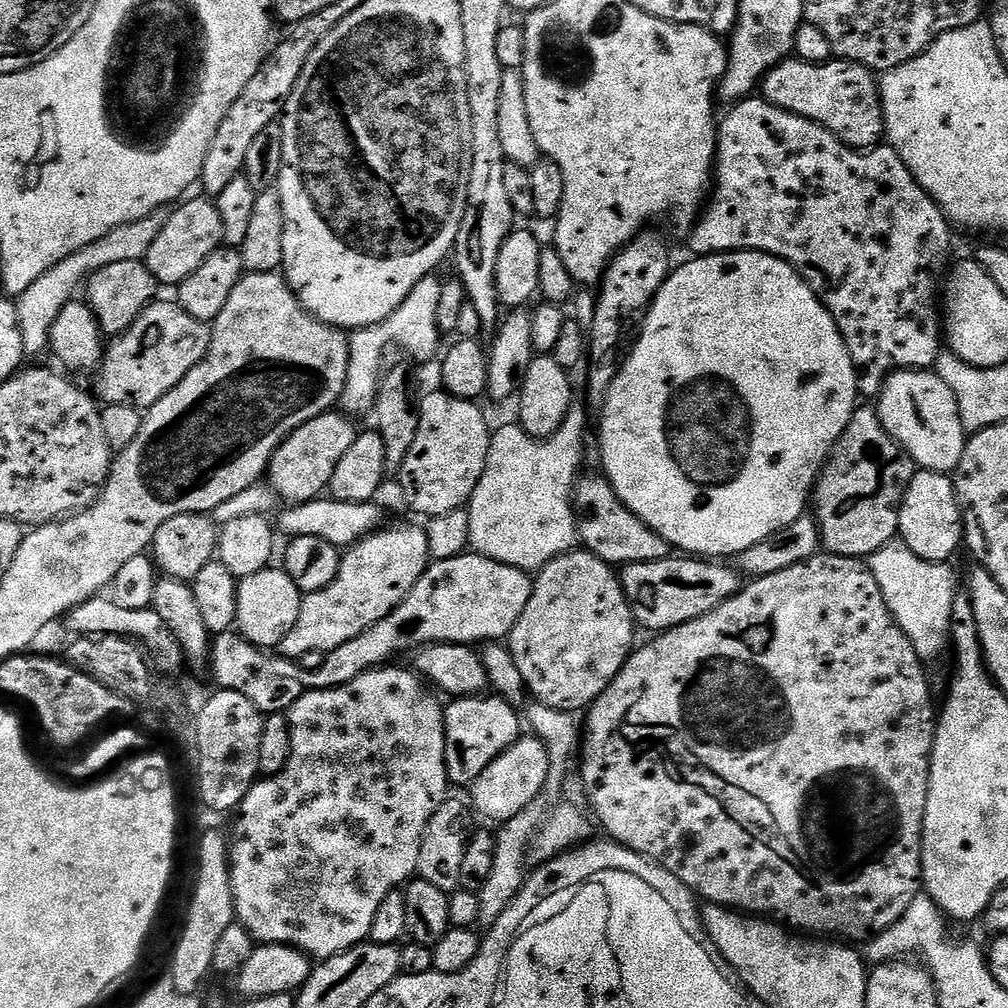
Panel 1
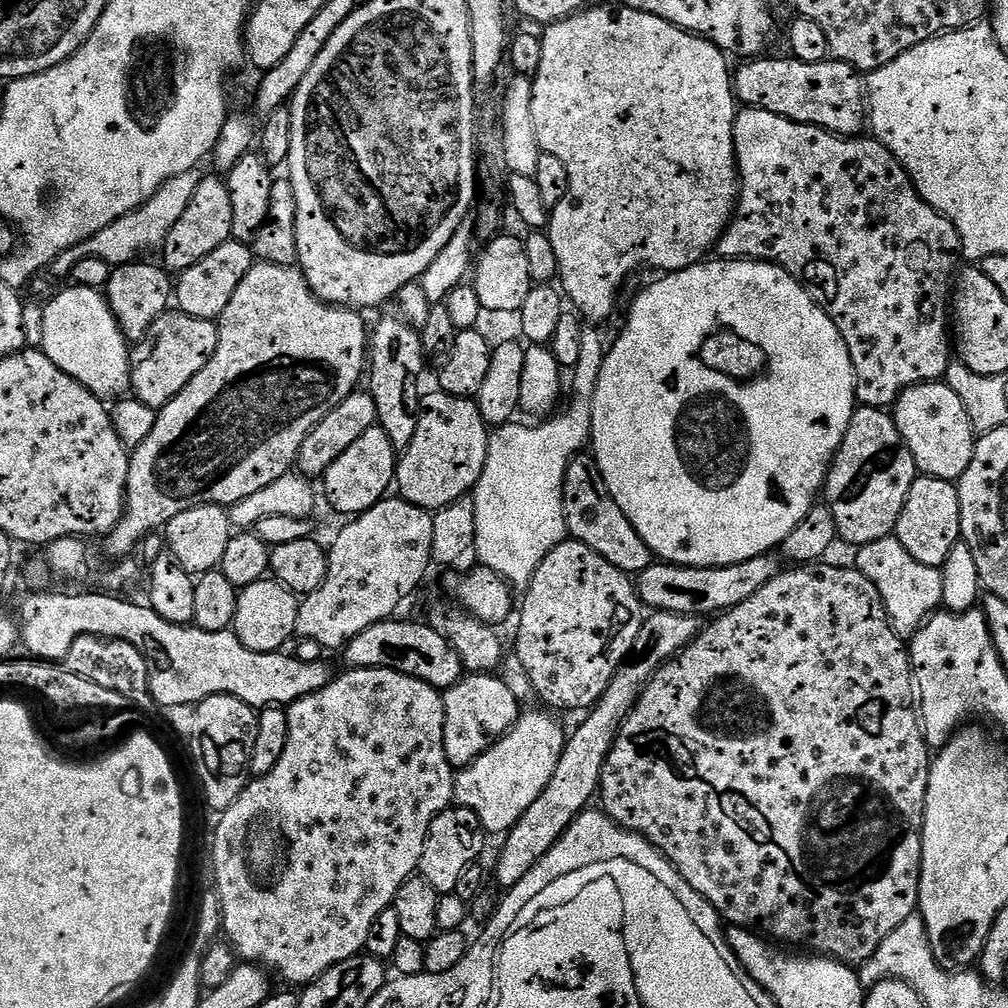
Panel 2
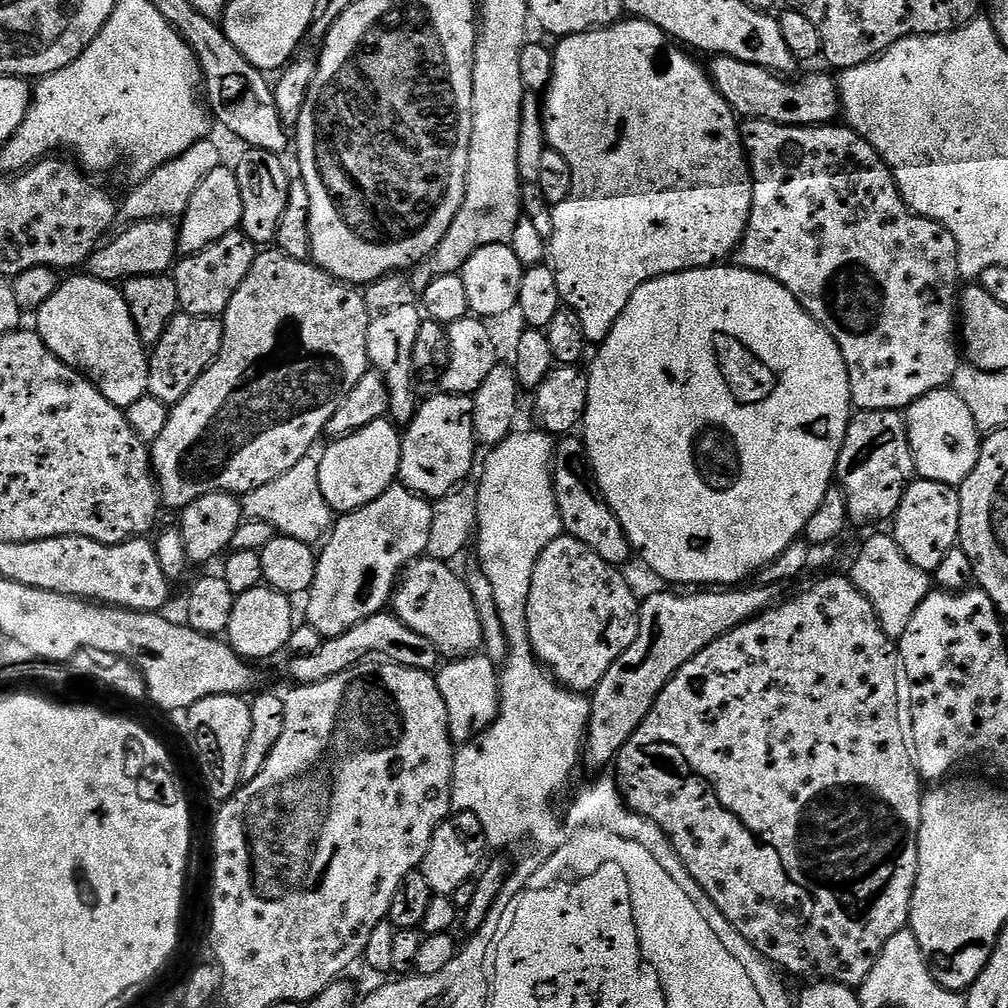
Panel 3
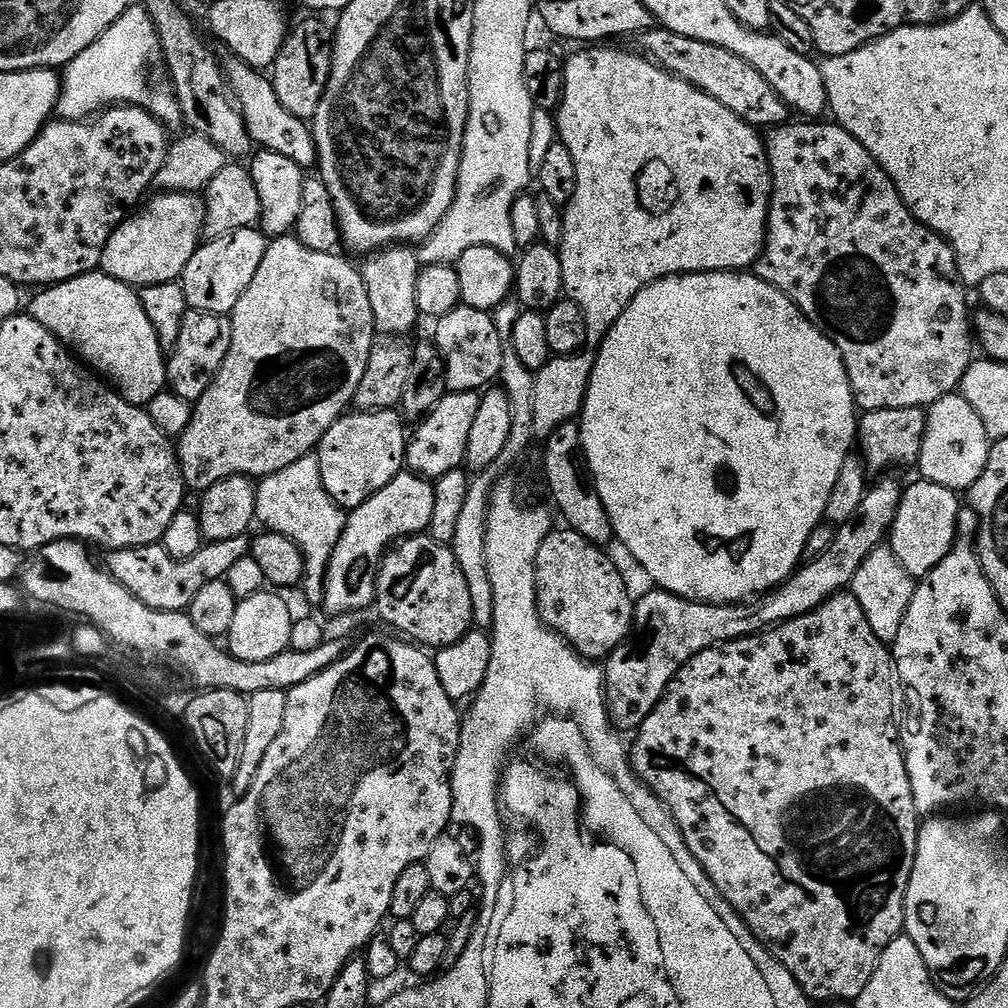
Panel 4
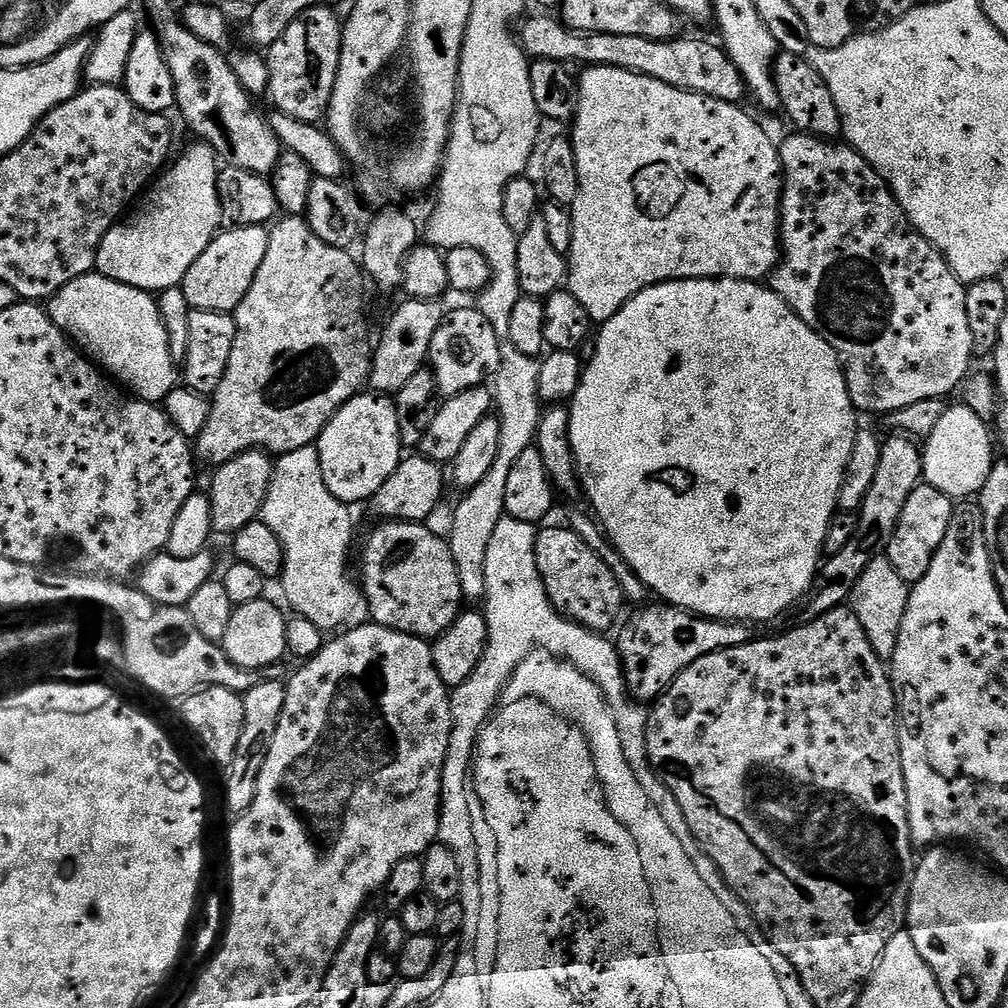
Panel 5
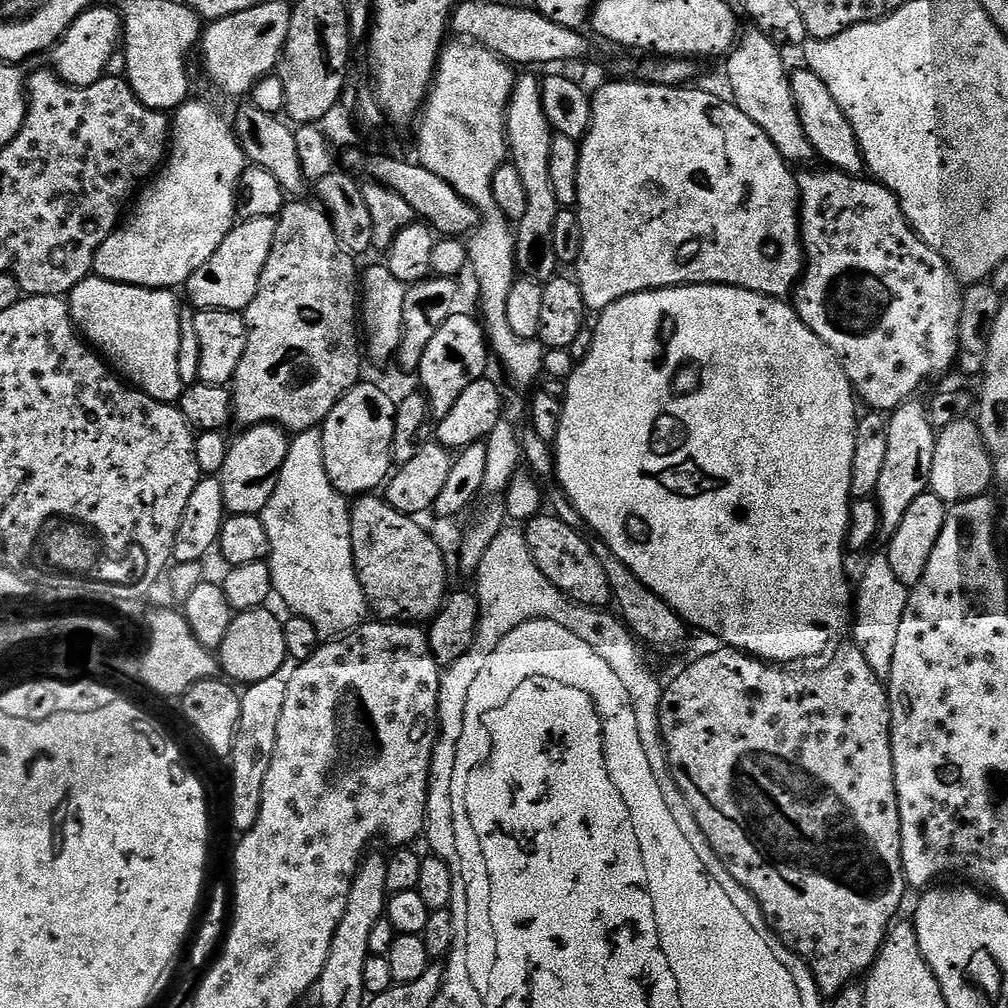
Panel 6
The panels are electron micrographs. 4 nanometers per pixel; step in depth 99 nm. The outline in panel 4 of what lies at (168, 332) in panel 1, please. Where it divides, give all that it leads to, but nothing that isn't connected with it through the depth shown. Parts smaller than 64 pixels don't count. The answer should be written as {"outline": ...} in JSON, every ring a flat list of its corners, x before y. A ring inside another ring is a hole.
{"outline":[[188,311,182,318,182,334,178,334,178,342,166,360,167,387,173,394,189,402,200,400,202,394,206,394,210,382,214,382,222,362,226,362,226,354,230,354,231,337,232,322,229,317]]}

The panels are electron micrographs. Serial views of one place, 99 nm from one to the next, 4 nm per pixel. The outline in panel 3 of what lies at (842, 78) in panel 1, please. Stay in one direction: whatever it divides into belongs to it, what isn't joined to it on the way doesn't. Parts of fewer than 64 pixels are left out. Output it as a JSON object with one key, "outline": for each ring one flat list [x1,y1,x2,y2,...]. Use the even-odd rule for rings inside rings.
{"outline":[[716,56,713,61,712,68,710,64,712,83,716,85,716,90,722,94,722,98,726,98,726,102,737,117,750,120,769,120,775,124,791,124,798,128,811,128,831,125,835,121,832,119,841,115,840,85,833,77,831,80,830,77,823,76,820,72,812,72,809,76,802,77,801,80,792,80,796,78,785,78,762,66,742,62,738,58]]}

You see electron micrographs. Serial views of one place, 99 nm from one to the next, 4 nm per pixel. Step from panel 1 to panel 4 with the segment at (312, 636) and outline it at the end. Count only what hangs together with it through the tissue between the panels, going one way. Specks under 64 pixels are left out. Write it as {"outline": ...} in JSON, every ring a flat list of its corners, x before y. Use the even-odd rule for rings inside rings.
{"outline":[[399,472,394,482,382,486,362,506,347,513,342,538,334,546,334,554,328,563,324,579,322,608,332,616,344,616,347,612,371,609,376,602,376,576,386,553,401,540,429,531,434,517,436,485,414,472]]}

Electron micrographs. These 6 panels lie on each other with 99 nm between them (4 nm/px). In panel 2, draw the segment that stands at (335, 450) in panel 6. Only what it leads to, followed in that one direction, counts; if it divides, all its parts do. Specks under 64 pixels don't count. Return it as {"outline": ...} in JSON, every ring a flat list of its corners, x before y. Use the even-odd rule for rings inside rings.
{"outline":[[379,426,366,430,366,434,362,434,354,446,342,450,342,454,338,454,338,458,334,458,332,465,324,471,323,499,325,496,329,506,334,511,341,512,344,518,355,518,389,495,388,487,393,487,397,463,398,450,390,438,386,438,384,431]]}

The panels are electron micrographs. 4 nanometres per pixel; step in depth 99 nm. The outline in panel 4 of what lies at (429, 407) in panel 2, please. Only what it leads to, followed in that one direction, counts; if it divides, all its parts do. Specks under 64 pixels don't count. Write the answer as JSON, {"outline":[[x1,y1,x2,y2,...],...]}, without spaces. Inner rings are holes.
{"outline":[[449,392,422,423,415,425,408,441,406,453,407,471,426,480,436,482,464,464,466,446,470,442,470,430,480,409,480,392]]}

